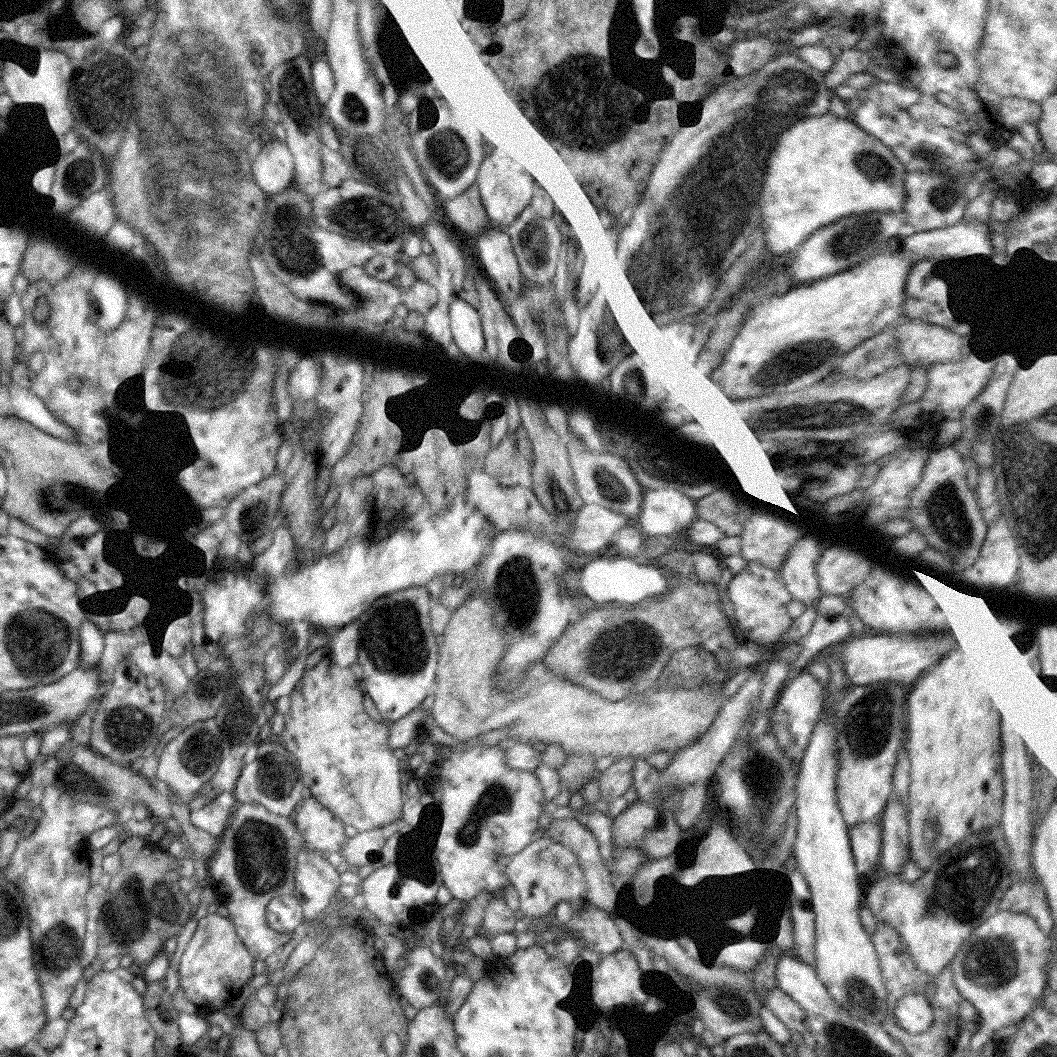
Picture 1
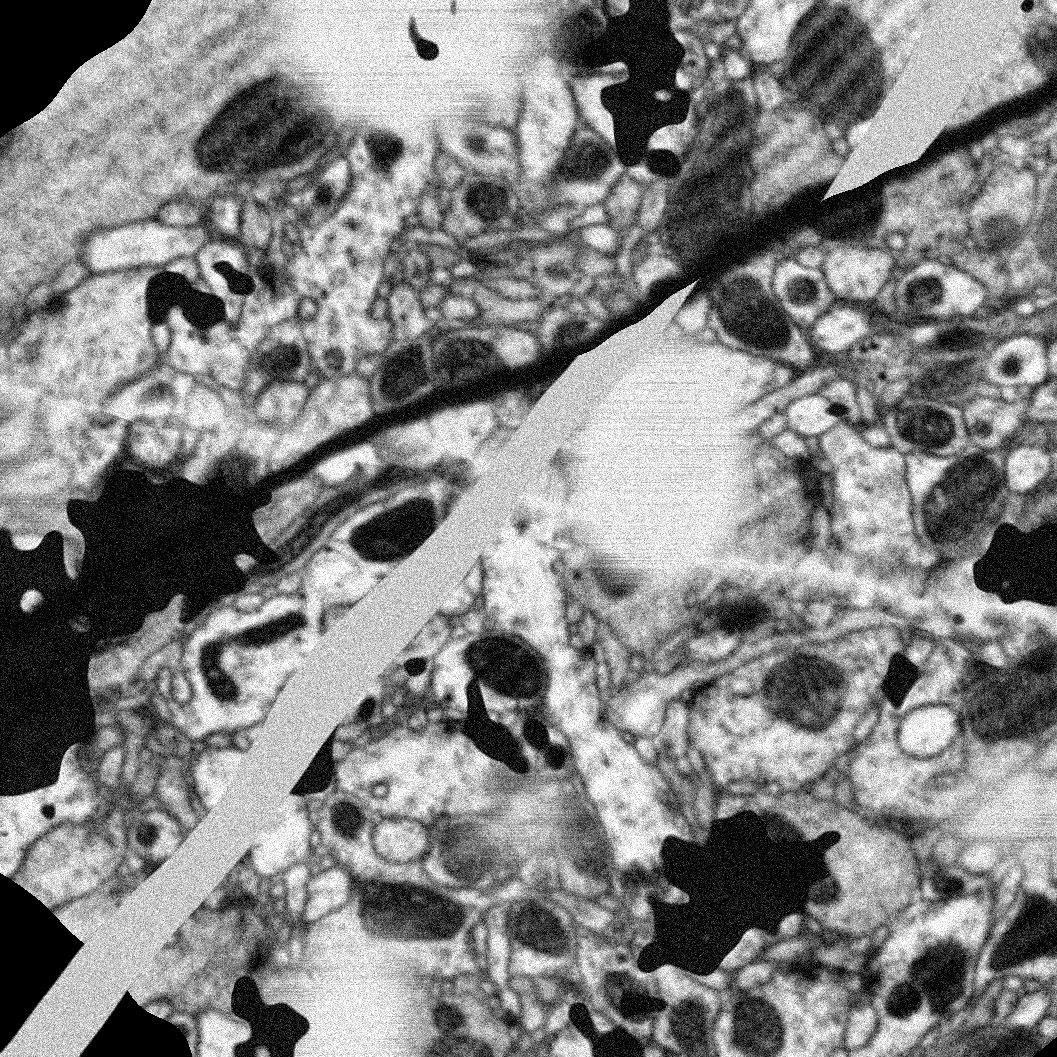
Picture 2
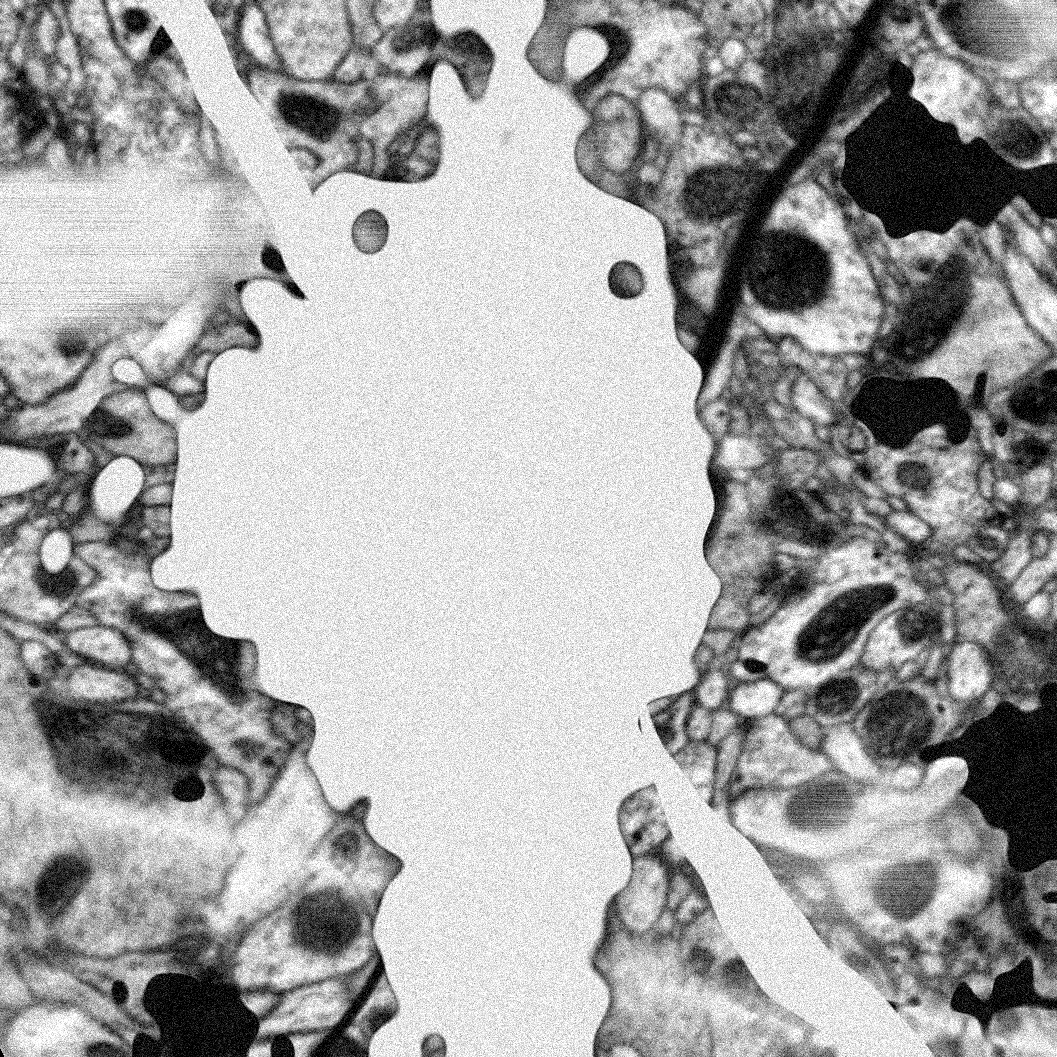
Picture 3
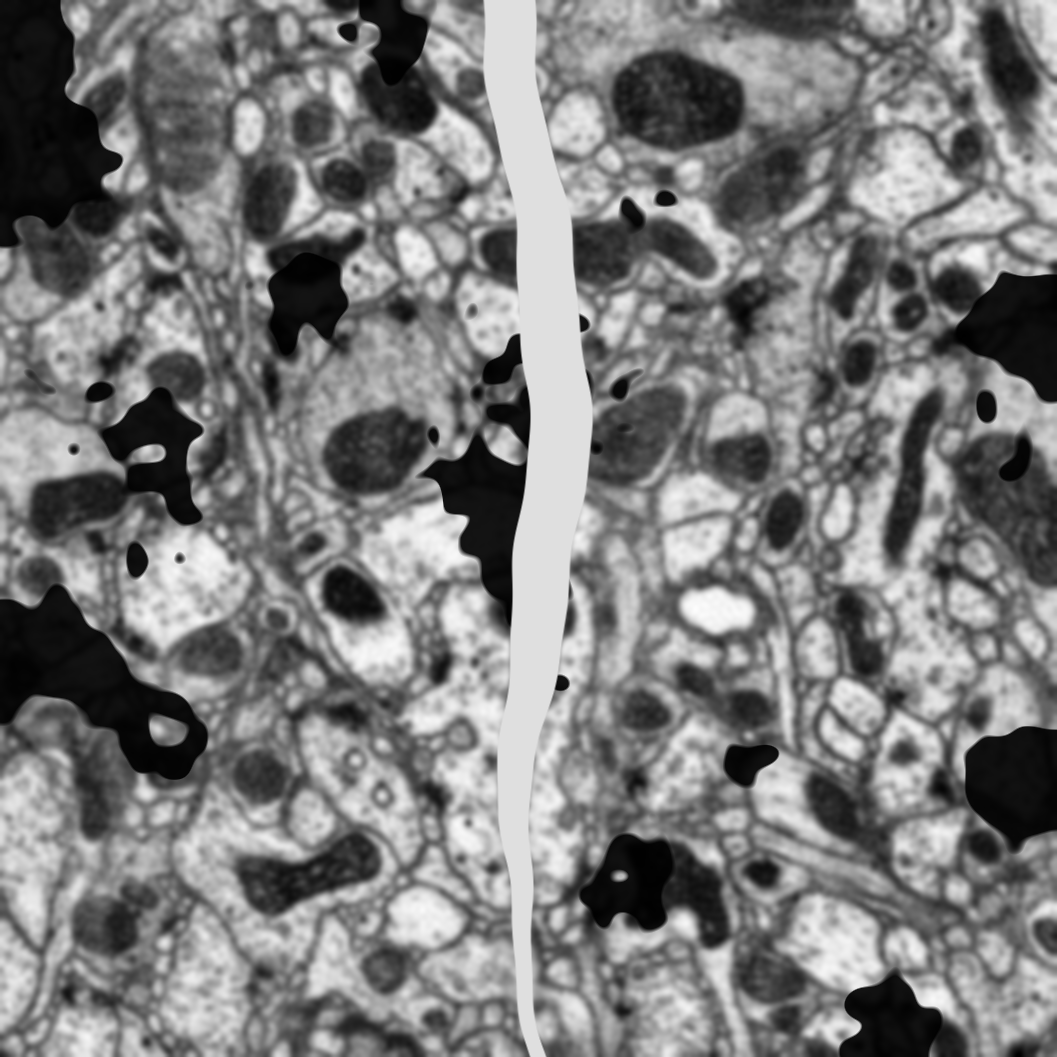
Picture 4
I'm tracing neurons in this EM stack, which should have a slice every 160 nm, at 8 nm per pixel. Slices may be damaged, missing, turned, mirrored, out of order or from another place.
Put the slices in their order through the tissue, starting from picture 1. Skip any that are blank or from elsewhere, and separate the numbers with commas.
1, 2, 4, 3

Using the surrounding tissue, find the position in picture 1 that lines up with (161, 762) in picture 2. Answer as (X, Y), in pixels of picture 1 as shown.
(453, 932)

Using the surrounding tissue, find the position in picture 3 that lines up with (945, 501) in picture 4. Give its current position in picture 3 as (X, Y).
(181, 708)

